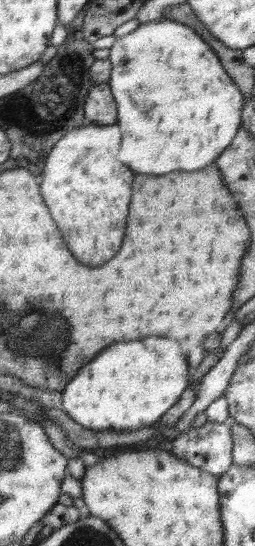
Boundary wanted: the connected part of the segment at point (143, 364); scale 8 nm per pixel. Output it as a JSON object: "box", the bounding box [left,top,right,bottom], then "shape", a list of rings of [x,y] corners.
{"box":[61,337,188,430],"shape":[[[148,337],[142,341],[124,341],[108,347],[100,359],[94,359],[68,382],[61,391],[62,409],[76,422],[91,430],[146,430],[146,425],[156,423],[183,395],[188,387],[188,363],[176,339]]]}

